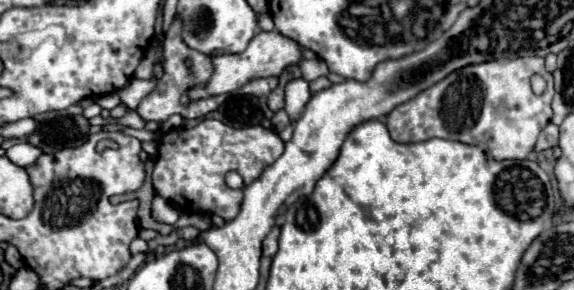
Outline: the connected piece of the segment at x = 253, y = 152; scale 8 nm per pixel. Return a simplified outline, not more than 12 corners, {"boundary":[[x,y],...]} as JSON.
{"boundary":[[204,118],[158,140],[154,188],[184,212],[240,212],[284,152],[274,130]]}

